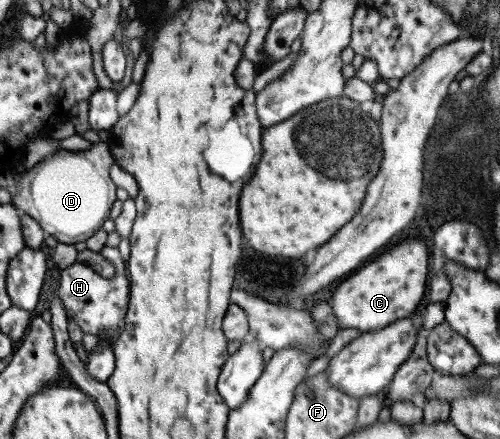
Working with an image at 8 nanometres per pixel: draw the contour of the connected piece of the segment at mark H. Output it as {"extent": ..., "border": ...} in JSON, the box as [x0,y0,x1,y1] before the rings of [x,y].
{"extent":[56,246,129,335],"border":[[[105,246],[98,250],[100,257],[108,260],[114,268],[114,275],[105,278],[90,266],[74,262],[60,270],[56,295],[60,298],[65,316],[74,318],[82,334],[97,335],[99,331],[115,332],[121,327],[128,305],[129,281],[126,262],[120,257],[117,247]]]}

